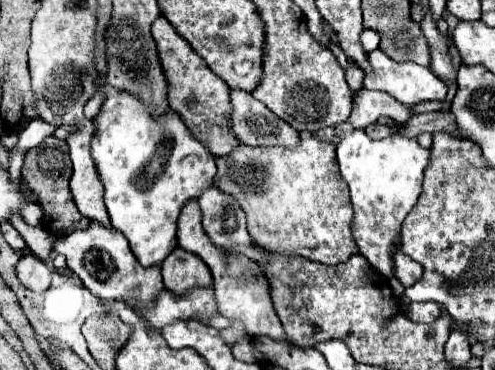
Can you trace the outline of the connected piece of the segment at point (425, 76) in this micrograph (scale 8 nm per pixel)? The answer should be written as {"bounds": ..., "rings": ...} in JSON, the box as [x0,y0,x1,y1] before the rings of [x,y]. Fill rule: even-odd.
{"bounds":[364,49,446,105],"rings":[[[380,49],[370,53],[370,63],[372,73],[366,73],[364,77],[366,89],[386,91],[404,105],[416,105],[422,101],[442,101],[446,97],[446,85],[428,67],[418,67],[416,63],[396,63],[390,57],[386,57]]]}

